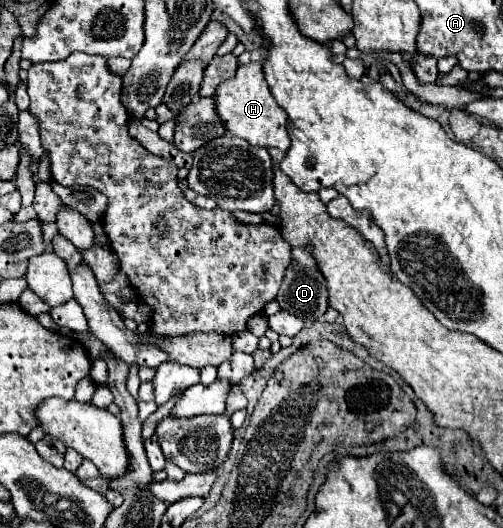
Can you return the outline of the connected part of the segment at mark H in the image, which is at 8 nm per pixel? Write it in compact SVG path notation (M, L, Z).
M260 61L240 65L236 75L218 87L218 93L214 95L214 99L216 99L216 109L222 117L222 123L226 125L230 135L246 139L248 143L260 145L266 149L276 147L282 153L288 151L290 137L288 137L288 129L286 129L286 113L272 97L268 85L266 85L264 67Z

